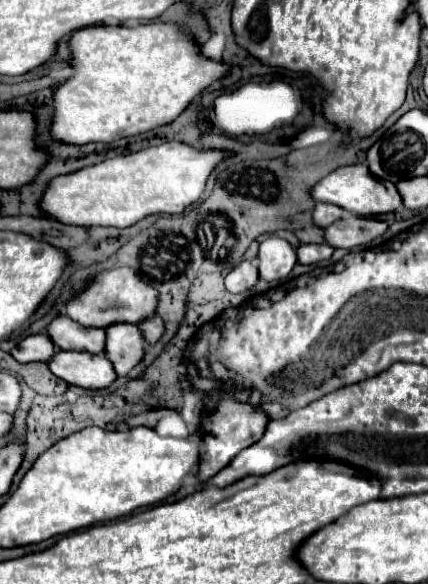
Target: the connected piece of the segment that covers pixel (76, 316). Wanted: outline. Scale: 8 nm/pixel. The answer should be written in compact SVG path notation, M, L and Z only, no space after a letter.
M119 267L99 273L83 293L75 295L67 303L67 317L81 323L83 327L99 327L99 329L107 329L109 325L115 323L143 325L147 317L153 317L157 313L157 297L159 297L157 289L145 285L145 281L141 281L141 277L133 273L133 269Z

